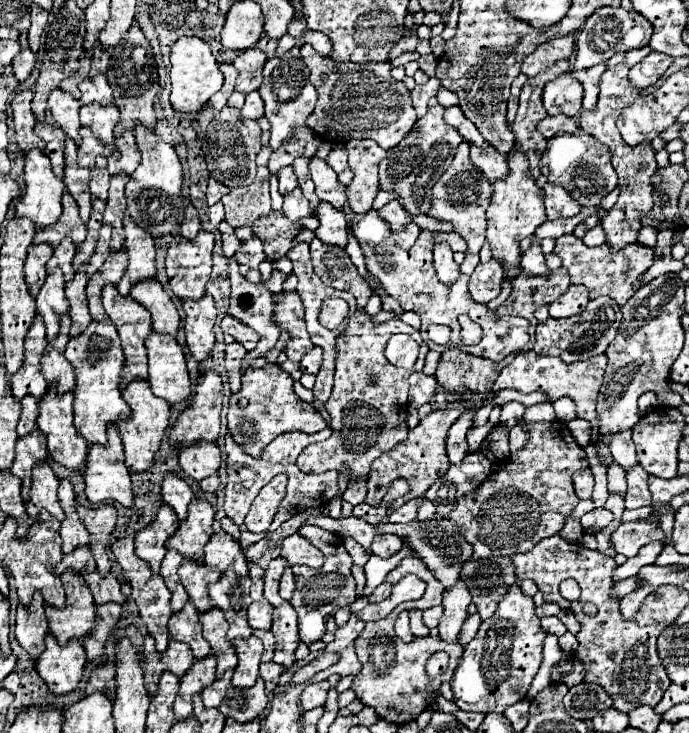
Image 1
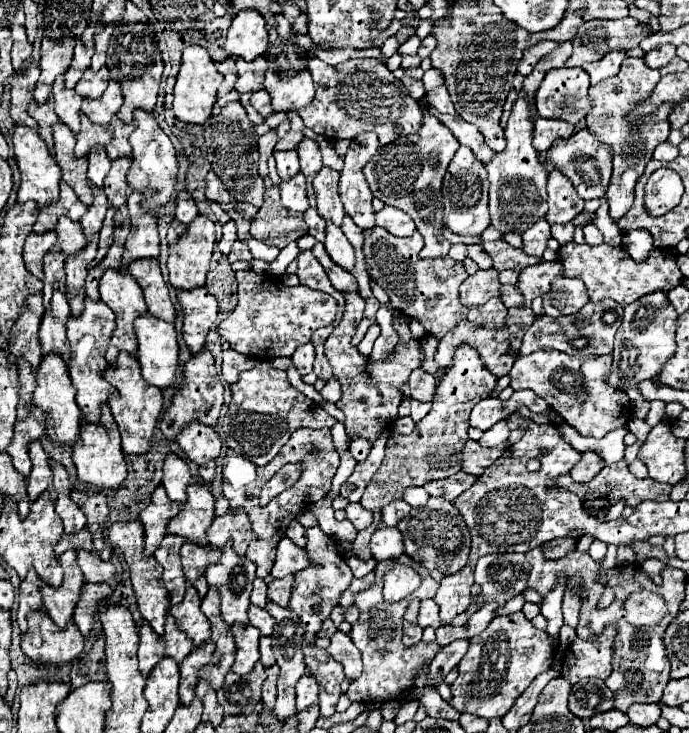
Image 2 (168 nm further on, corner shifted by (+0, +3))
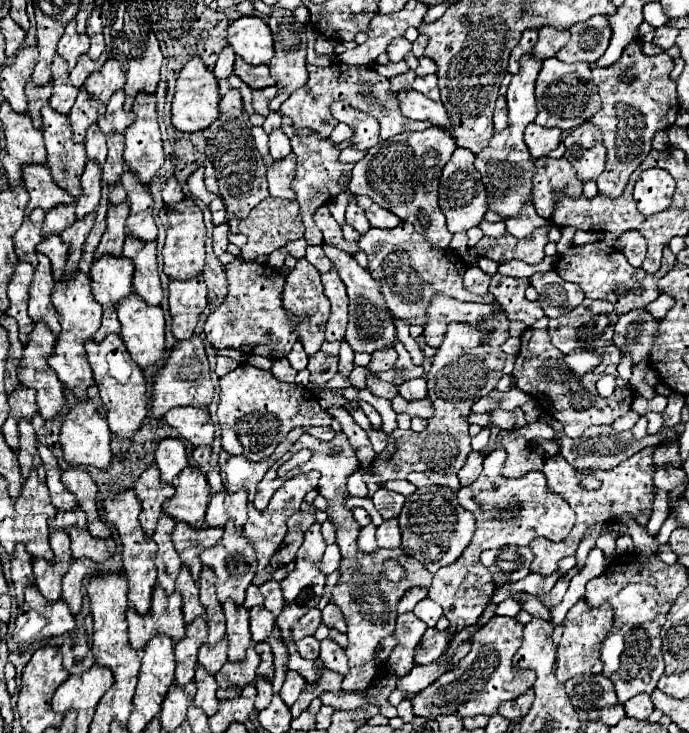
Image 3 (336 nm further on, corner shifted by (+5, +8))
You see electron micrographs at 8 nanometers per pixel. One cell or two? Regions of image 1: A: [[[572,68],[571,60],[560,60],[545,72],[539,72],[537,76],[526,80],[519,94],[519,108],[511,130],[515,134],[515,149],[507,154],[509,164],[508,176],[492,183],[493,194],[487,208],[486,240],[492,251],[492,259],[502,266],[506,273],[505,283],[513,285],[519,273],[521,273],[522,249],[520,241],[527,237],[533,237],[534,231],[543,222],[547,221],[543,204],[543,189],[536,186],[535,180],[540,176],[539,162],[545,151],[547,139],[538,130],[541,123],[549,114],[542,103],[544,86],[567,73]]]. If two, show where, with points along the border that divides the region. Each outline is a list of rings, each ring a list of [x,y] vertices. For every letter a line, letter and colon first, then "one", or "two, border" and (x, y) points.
A: two, border (514, 150), (519, 151), (525, 157), (527, 172), (534, 180)

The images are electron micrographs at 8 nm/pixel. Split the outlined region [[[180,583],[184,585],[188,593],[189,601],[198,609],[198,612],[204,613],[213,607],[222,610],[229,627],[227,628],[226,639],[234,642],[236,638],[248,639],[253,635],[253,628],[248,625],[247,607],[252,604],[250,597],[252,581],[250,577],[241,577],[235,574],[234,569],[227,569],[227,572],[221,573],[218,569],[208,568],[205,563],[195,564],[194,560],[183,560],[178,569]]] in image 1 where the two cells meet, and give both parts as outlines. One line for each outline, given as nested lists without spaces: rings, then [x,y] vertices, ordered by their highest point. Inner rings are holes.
[[[183,560],[178,569],[180,583],[184,585],[188,593],[189,601],[198,609],[198,612],[204,613],[213,608],[210,603],[208,585],[216,583],[221,577],[218,569],[208,568],[205,563],[195,564],[194,560]]]
[[[234,569],[221,573],[216,583],[208,585],[210,603],[222,610],[229,627],[226,639],[234,642],[236,638],[248,639],[253,635],[253,628],[248,625],[247,607],[252,604],[250,597],[252,581],[250,577],[235,574]]]

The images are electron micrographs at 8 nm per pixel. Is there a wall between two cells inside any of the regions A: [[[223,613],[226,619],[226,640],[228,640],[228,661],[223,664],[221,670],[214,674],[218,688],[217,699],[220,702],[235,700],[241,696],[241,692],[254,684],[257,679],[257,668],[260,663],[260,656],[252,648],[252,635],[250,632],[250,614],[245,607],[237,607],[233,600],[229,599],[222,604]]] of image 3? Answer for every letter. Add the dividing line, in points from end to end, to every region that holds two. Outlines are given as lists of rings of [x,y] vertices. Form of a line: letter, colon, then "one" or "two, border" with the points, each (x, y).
A: two, border (251, 647), (240, 661), (228, 661)

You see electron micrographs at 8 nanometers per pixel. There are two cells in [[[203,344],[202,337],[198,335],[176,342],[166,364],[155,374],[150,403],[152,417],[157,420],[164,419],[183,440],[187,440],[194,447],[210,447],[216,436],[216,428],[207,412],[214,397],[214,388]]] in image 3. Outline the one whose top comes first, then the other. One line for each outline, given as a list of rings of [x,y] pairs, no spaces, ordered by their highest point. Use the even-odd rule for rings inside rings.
[[[193,335],[189,340],[176,342],[166,360],[166,364],[155,374],[152,401],[150,403],[152,417],[161,420],[172,408],[185,406],[194,406],[194,408],[207,410],[214,397],[214,388],[209,375],[210,366],[203,344],[202,337],[198,335]]]
[[[172,408],[165,414],[164,422],[194,447],[210,447],[216,436],[211,416],[204,408]]]

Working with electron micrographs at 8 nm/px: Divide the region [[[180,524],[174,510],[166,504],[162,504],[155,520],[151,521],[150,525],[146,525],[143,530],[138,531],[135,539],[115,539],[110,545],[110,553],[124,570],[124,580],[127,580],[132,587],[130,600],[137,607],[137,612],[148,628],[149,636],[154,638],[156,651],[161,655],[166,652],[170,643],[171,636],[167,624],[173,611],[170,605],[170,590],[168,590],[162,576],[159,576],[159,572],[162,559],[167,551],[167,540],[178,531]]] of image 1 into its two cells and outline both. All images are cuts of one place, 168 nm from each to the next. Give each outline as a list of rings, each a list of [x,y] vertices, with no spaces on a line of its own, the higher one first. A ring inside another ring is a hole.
[[[162,504],[155,520],[136,533],[136,555],[149,564],[154,574],[159,574],[162,559],[167,551],[167,540],[178,531],[180,524],[174,510],[166,504]]]
[[[122,538],[112,540],[110,553],[116,562],[122,566],[121,568],[124,570],[123,574],[125,575],[124,580],[127,580],[132,587],[130,600],[133,601],[135,607],[137,607],[137,612],[139,612],[144,624],[146,624],[149,636],[154,638],[156,651],[162,655],[163,652],[166,652],[171,639],[167,626],[168,620],[170,620],[170,616],[173,614],[170,605],[170,590],[168,590],[162,576],[154,574],[149,564],[136,555],[135,539]]]

